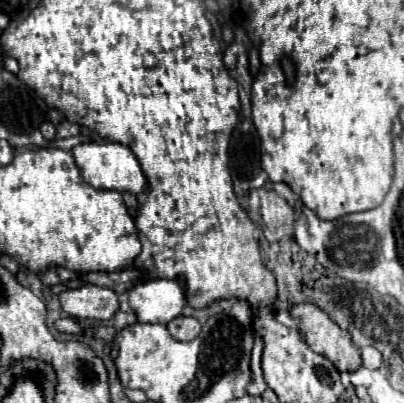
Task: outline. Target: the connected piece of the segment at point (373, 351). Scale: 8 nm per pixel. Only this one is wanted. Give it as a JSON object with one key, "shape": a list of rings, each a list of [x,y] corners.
{"shape":[[[365,346],[361,348],[361,358],[363,358],[363,366],[369,368],[369,370],[375,370],[375,368],[381,368],[383,360],[381,360],[381,352],[373,346]]]}

